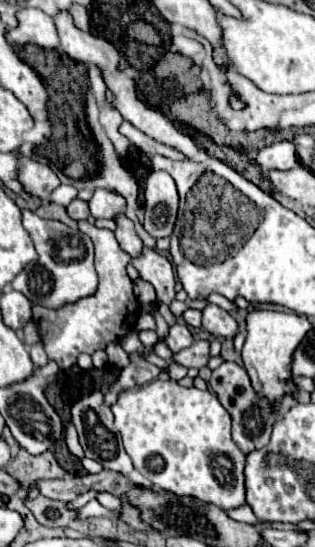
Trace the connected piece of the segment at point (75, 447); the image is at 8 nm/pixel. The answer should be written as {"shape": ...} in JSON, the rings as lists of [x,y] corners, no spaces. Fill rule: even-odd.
{"shape":[[[70,422],[70,424],[66,424],[66,428],[64,428],[64,440],[66,440],[68,450],[70,450],[74,456],[78,456],[78,458],[82,458],[82,456],[84,456],[82,446],[80,446],[78,436],[76,436],[76,428],[74,428],[74,424],[72,424],[72,422]]]}

